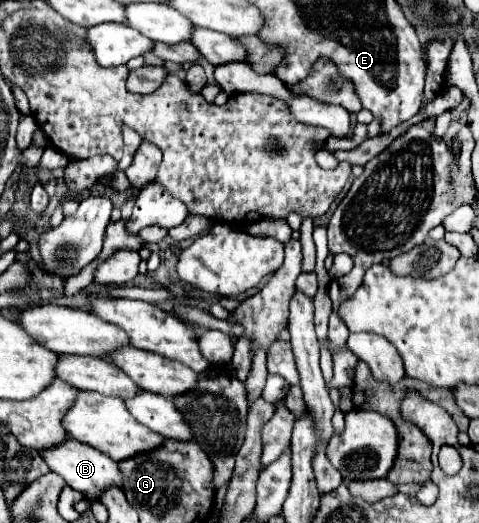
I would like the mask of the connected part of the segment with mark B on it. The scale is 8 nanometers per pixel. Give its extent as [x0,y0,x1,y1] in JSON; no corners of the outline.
[41,439,123,499]

